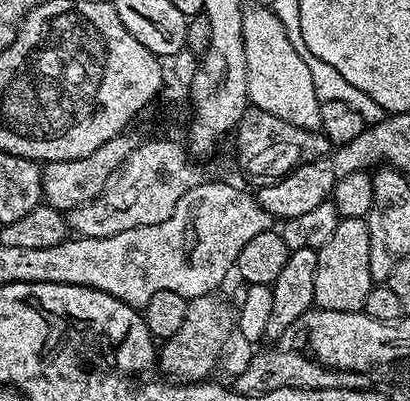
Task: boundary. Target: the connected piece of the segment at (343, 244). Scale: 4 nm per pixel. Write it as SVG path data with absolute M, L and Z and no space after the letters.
M342 217L331 239L327 239L327 243L323 243L323 247L317 250L314 306L331 311L360 313L374 286L375 282L371 279L371 235L368 220L364 217Z

